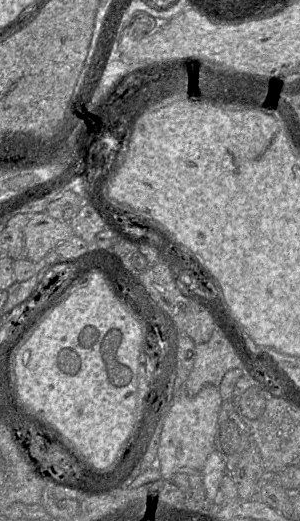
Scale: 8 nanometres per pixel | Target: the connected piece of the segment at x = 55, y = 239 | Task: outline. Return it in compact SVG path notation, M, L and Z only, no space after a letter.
M46 212L33 214L24 227L25 257L41 264L46 254L74 236L69 221L61 221Z

